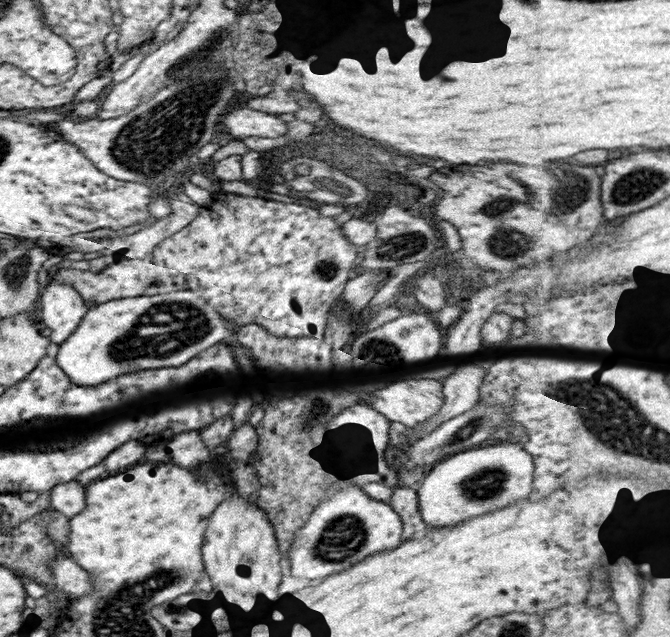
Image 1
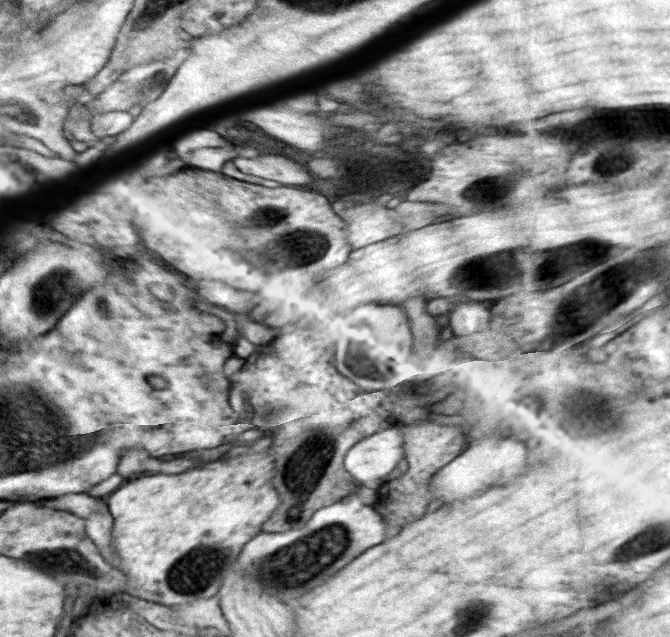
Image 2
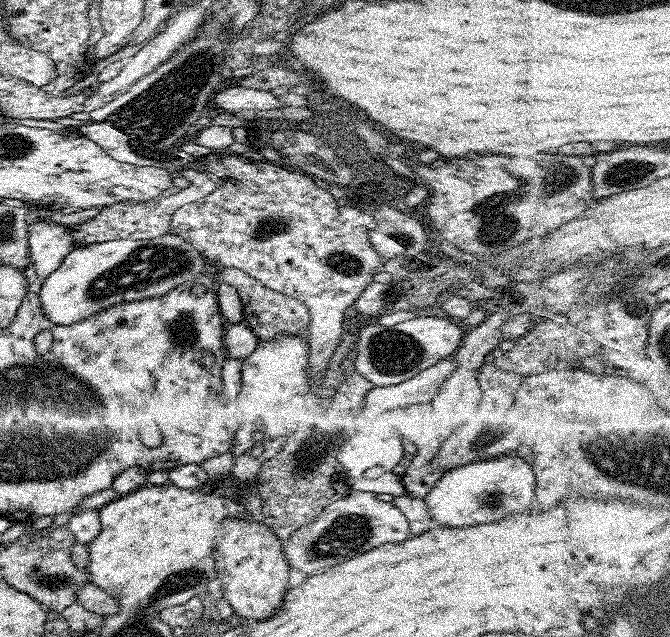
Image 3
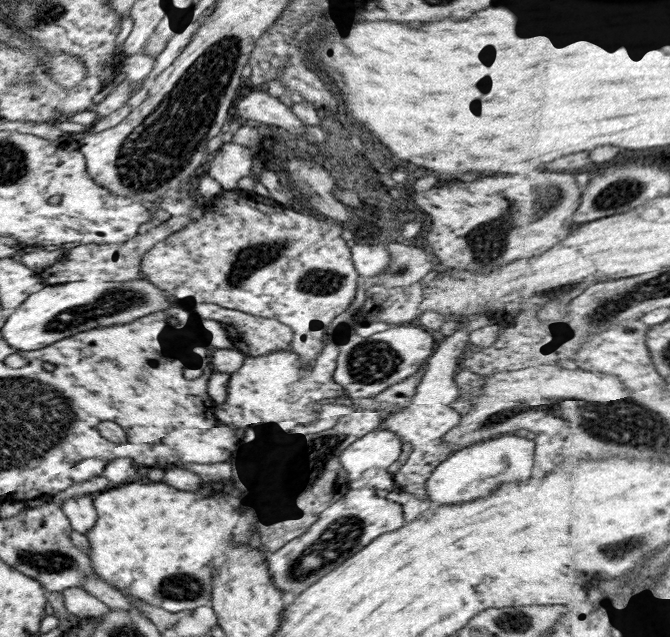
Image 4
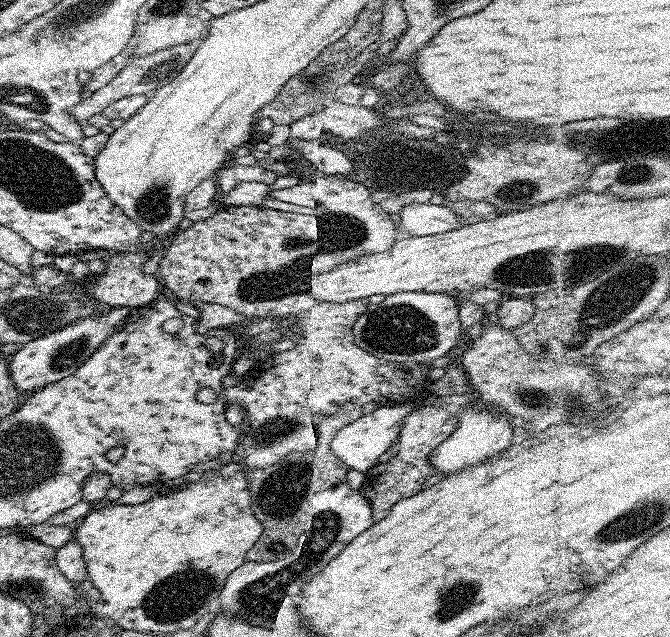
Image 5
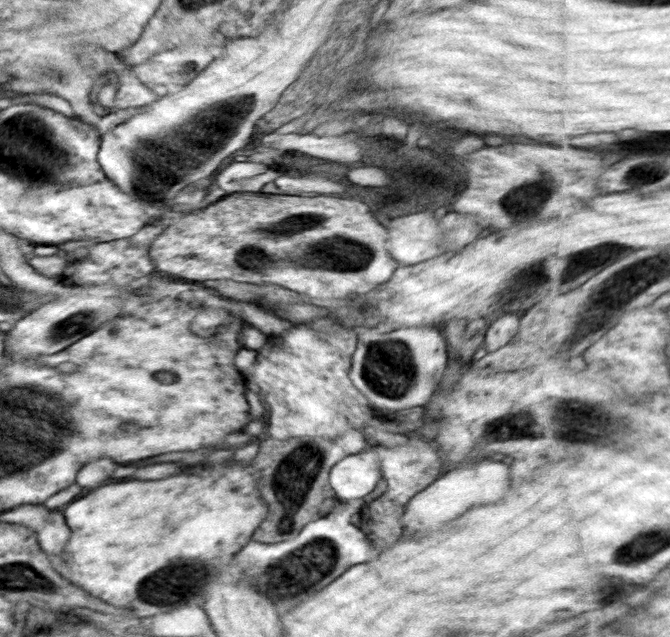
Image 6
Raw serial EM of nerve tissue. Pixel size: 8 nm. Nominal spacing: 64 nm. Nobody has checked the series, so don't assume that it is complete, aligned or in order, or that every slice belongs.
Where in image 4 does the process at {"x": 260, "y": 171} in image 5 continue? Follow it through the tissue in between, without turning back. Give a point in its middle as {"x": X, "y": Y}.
{"x": 228, "y": 165}

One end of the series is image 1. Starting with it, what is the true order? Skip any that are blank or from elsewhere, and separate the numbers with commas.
1, 3, 4, 6, 2, 5

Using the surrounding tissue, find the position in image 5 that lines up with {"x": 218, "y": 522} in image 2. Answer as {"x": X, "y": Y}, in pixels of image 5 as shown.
{"x": 196, "y": 551}

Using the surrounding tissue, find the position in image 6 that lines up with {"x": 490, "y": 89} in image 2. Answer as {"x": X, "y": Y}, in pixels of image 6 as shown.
{"x": 515, "y": 97}

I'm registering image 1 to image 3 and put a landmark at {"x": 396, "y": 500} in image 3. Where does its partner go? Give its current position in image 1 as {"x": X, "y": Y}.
{"x": 387, "y": 495}

